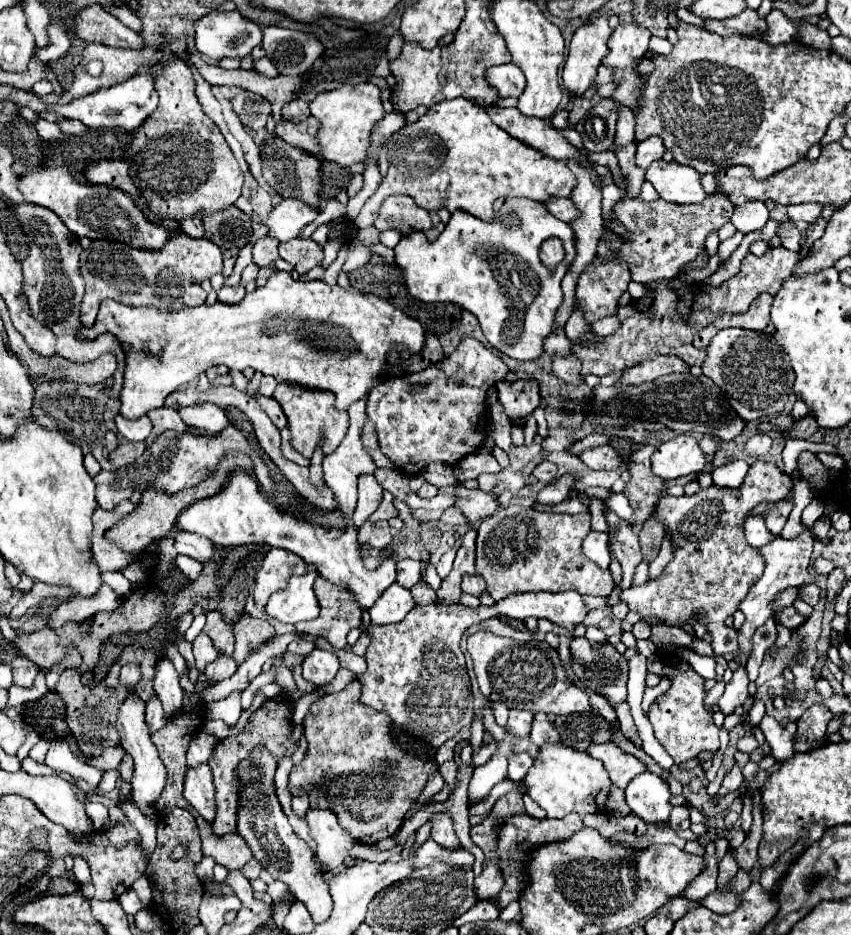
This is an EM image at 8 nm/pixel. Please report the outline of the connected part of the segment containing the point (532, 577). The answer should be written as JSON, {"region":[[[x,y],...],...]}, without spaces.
{"region":[[[510,505],[486,517],[476,537],[476,573],[484,577],[494,601],[526,591],[578,591],[580,595],[608,597],[614,579],[608,569],[600,569],[584,557],[580,543],[590,533],[590,513],[558,515],[530,507]]]}

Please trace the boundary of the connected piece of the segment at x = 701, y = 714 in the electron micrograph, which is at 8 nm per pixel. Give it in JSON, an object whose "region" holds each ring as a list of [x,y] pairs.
{"region":[[[664,659],[663,664],[662,675],[670,679],[670,689],[650,707],[654,737],[664,745],[674,763],[694,759],[700,751],[718,751],[718,727],[712,721],[712,713],[704,709],[704,679],[684,659]]]}

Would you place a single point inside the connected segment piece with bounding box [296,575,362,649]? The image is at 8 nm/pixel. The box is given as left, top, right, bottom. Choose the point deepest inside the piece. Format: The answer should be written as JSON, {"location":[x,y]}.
{"location":[339,612]}

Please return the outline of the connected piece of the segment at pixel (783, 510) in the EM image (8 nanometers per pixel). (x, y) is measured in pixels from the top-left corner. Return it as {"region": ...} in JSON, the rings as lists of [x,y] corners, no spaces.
{"region":[[[786,497],[786,499],[780,499],[780,501],[776,501],[776,503],[766,503],[766,501],[764,501],[762,505],[756,505],[756,507],[750,511],[750,515],[764,515],[766,527],[768,527],[774,535],[778,535],[778,533],[782,531],[784,523],[788,521],[790,511],[792,511],[792,499]]]}

